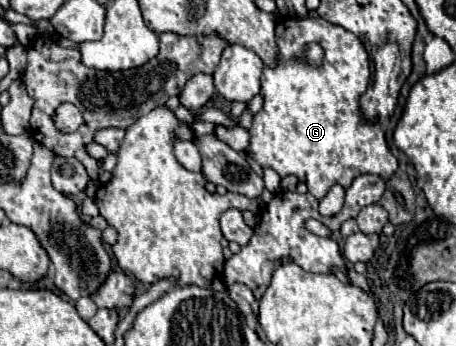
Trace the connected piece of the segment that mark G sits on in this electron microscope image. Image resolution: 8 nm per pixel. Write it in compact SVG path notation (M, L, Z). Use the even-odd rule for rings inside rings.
M284 16L276 24L276 42L284 60L276 68L264 68L262 110L250 126L250 146L260 166L274 168L280 176L296 176L308 184L308 192L322 200L334 186L350 186L362 174L376 174L384 182L396 172L398 160L388 150L380 122L370 122L360 110L360 96L368 88L368 54L360 38L324 18ZM308 42L324 48L328 60L320 68L296 58Z

